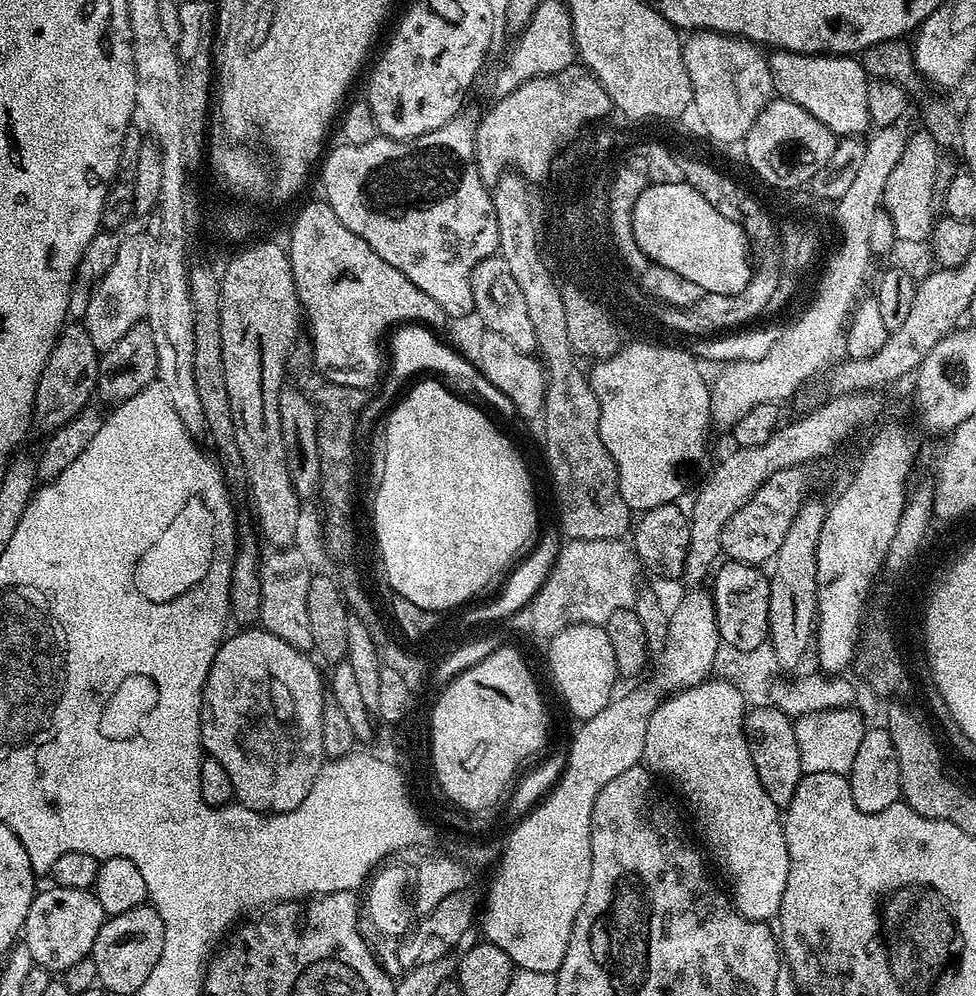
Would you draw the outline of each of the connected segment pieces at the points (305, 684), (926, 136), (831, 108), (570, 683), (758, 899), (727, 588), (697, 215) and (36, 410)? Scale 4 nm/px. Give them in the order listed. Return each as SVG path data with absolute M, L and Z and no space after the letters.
M252 626L247 630L240 630L237 636L231 636L229 635L221 643L212 663L210 674L204 683L202 706L200 707L200 743L203 751L211 759L216 760L218 766L222 766L222 770L226 770L226 778L230 778L232 783L233 797L243 807L261 814L289 812L298 806L302 806L302 798L306 798L306 794L310 794L310 786L314 786L320 769L326 763L326 757L322 750L322 702L326 695L326 684L325 681L324 684L320 681L319 670L308 661L309 657L305 653L297 651L294 646L282 642L282 638L264 631L263 628Z
M919 131L905 139L902 158L898 158L898 166L894 166L886 182L882 201L887 215L894 222L897 241L904 243L905 240L908 244L920 244L923 240L925 243L932 235L934 217L937 215L934 182L936 170L942 161L942 149L930 133Z
M783 50L773 51L767 59L777 97L794 102L802 106L802 110L814 114L814 118L818 118L818 122L826 125L837 137L859 137L869 131L866 90L870 77L859 59L848 54L809 54Z
M572 624L558 635L551 637L548 648L548 668L552 671L552 680L564 699L564 704L577 716L577 721L583 722L594 718L598 710L602 710L614 699L612 687L618 684L616 663L614 662L614 650L610 647L607 627L598 624Z
M712 678L694 688L677 691L661 702L648 720L643 763L653 773L661 772L666 779L673 780L688 799L696 815L696 824L704 831L705 842L712 847L721 866L732 875L730 892L736 910L748 920L768 922L771 916L773 919L779 913L782 894L786 890L788 851L781 809L775 806L760 808L762 789L744 737L745 715L745 698L732 683Z
M725 559L715 569L716 581L713 582L712 588L710 587L710 595L716 611L718 634L721 641L733 647L734 650L754 650L755 647L762 646L769 639L769 577L765 573L763 576L760 571L761 569L755 564L743 564L737 560L730 559Z
M649 183L638 198L633 214L634 238L641 251L656 264L661 264L677 277L697 284L701 293L734 294L742 291L751 282L754 267L753 257L750 255L750 239L744 227L738 221L730 221L720 214L688 183L676 185Z
M72 322L61 332L54 350L50 350L50 358L46 366L42 366L42 374L38 378L36 401L32 407L32 422L35 431L51 434L57 432L70 418L77 416L83 408L89 407L96 390L100 356L94 342L90 342L90 334L83 323Z

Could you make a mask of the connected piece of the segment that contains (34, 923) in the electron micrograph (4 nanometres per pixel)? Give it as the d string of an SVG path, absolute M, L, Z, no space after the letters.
M57 886L37 891L30 902L22 933L22 944L28 951L31 963L44 968L49 974L63 974L74 962L82 962L92 955L94 938L104 925L105 915L95 891L89 889L66 889Z

